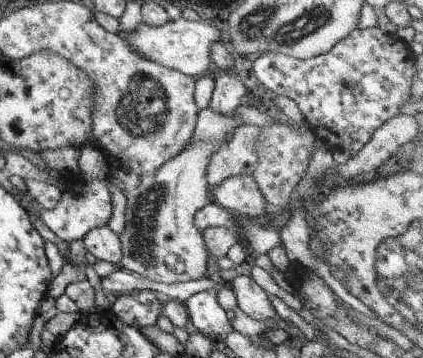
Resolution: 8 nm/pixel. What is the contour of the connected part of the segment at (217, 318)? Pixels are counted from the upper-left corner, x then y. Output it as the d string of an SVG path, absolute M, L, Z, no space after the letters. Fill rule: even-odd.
M200 291L181 304L185 306L190 328L202 335L224 340L234 331L224 315L225 311L216 301L216 291Z

